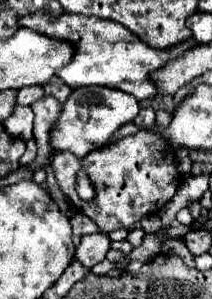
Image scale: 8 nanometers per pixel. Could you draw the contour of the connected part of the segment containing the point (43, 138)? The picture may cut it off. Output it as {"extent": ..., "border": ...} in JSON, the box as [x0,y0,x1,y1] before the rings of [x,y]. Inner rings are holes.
{"extent":[29,95,61,171],"border":[[[45,95],[43,99],[35,101],[35,105],[31,105],[33,113],[35,113],[35,127],[33,127],[33,137],[37,141],[37,147],[39,147],[39,155],[37,159],[29,165],[31,171],[37,171],[43,163],[49,161],[51,157],[51,147],[49,147],[49,131],[53,127],[53,121],[57,119],[59,115],[59,109],[61,109],[61,103],[51,97],[51,95]]]}

